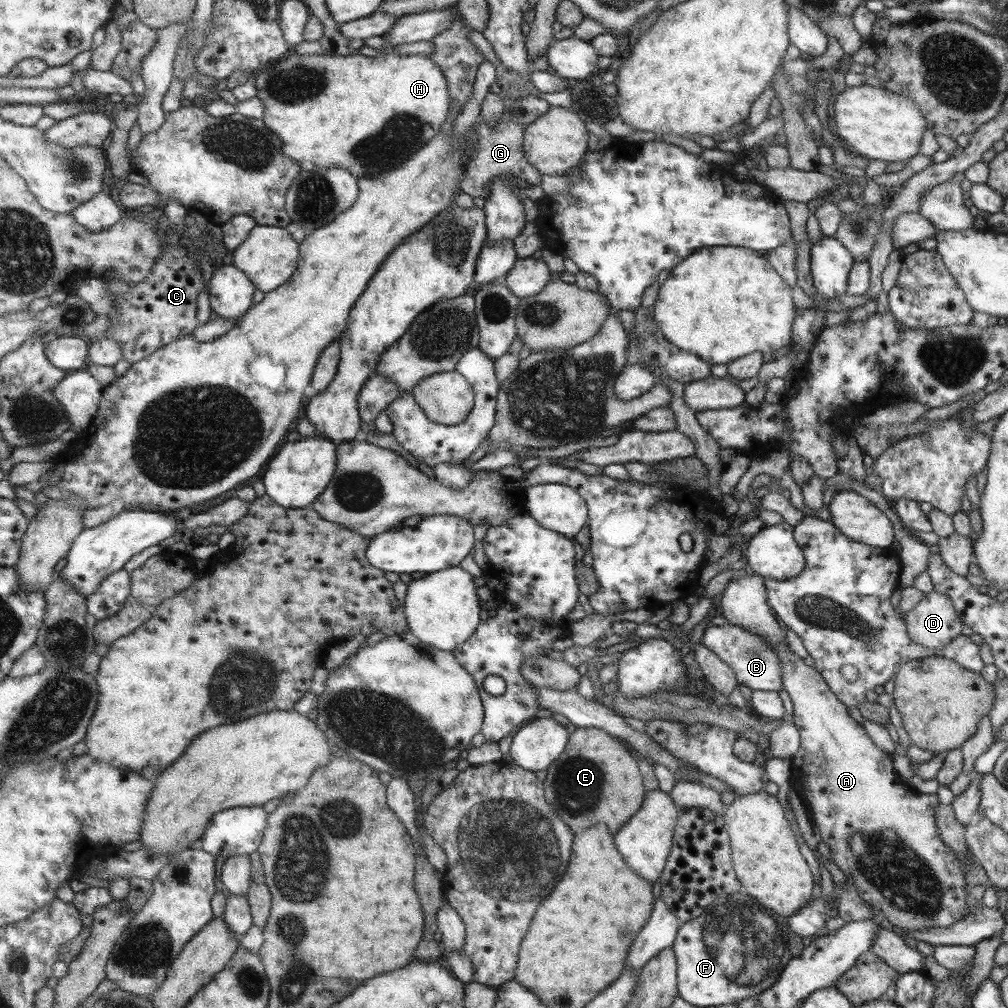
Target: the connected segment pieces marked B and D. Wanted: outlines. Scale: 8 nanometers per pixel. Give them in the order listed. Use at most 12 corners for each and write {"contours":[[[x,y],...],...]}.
{"contours":[[[708,625],[700,640],[751,691],[782,690],[778,656],[760,636]],[[925,593],[907,611],[907,638],[944,647],[961,634],[945,594]]]}

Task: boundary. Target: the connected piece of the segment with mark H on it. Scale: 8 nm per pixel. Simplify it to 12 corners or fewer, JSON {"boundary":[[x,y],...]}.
{"boundary":[[291,53],[255,74],[299,165],[356,180],[447,118],[421,54]]}

